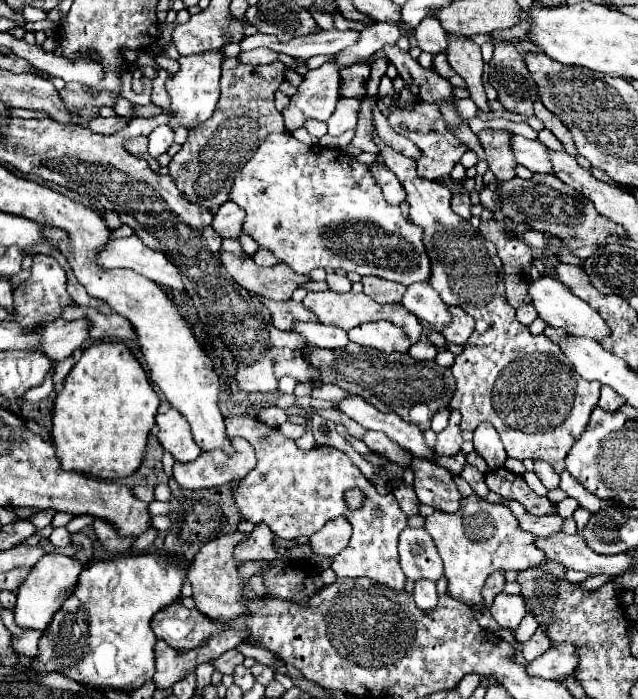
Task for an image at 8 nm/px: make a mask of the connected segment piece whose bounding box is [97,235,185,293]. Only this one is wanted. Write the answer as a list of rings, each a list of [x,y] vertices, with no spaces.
[[[137,235],[125,237],[125,239],[111,239],[103,253],[97,257],[99,265],[107,269],[133,269],[139,275],[149,277],[151,281],[159,283],[165,289],[173,291],[185,291],[185,285],[181,281],[179,269],[167,261],[163,253],[157,253],[143,245],[143,241]]]

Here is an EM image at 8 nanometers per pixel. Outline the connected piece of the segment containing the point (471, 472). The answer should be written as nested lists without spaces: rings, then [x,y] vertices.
[[[465,465],[463,467],[463,471],[461,471],[461,477],[471,485],[471,489],[479,495],[479,497],[487,497],[487,493],[489,493],[489,487],[483,483],[483,473],[479,473],[473,465]]]

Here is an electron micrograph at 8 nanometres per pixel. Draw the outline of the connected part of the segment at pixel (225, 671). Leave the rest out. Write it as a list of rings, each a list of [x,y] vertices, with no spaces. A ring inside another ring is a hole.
[[[231,649],[231,651],[227,651],[225,655],[221,655],[219,659],[215,659],[213,667],[215,667],[215,671],[219,671],[221,675],[231,675],[233,669],[235,669],[235,665],[241,665],[243,659],[245,659],[245,657],[243,657],[239,651]]]

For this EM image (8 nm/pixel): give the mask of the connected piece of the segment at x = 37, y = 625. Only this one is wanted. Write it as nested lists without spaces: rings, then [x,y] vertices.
[[[43,555],[43,559],[39,559],[39,563],[35,563],[35,567],[29,571],[27,579],[19,585],[17,603],[15,603],[15,609],[13,609],[15,623],[23,629],[43,631],[51,623],[53,613],[63,605],[63,601],[75,589],[75,583],[77,583],[77,577],[79,577],[81,571],[83,571],[83,563],[75,561],[73,557]]]

